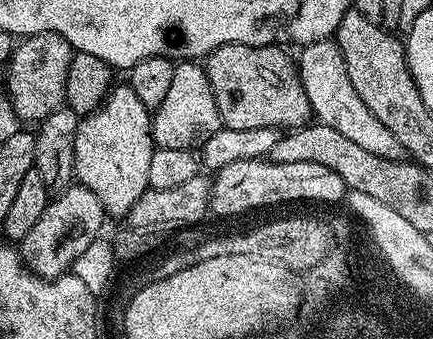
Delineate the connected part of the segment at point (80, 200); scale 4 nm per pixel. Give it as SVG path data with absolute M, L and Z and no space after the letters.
M71 184L67 189L50 197L43 216L35 223L35 228L27 232L25 239L19 243L21 261L38 274L40 278L57 278L60 274L72 271L73 262L83 254L92 242L98 241L101 225L107 222L103 204L91 188L80 184Z

